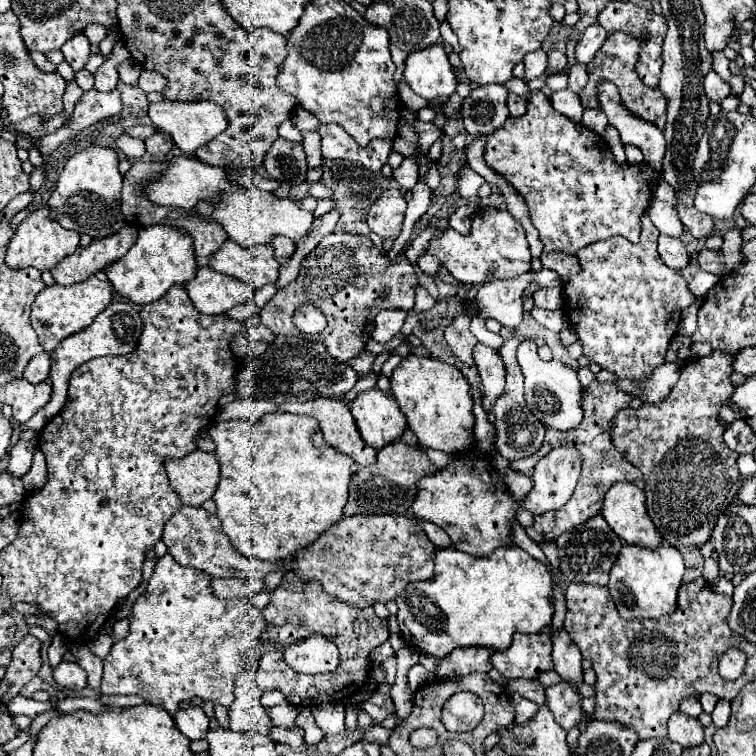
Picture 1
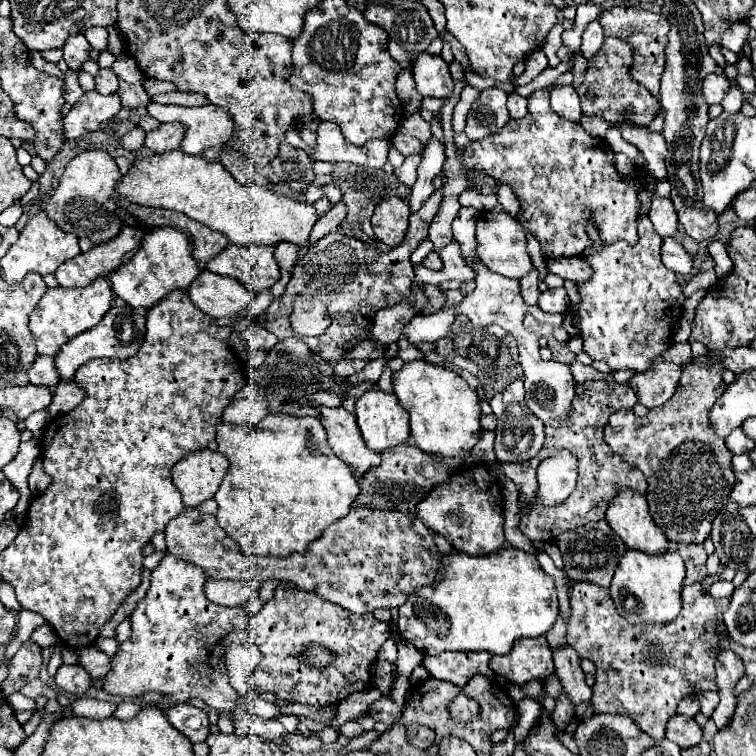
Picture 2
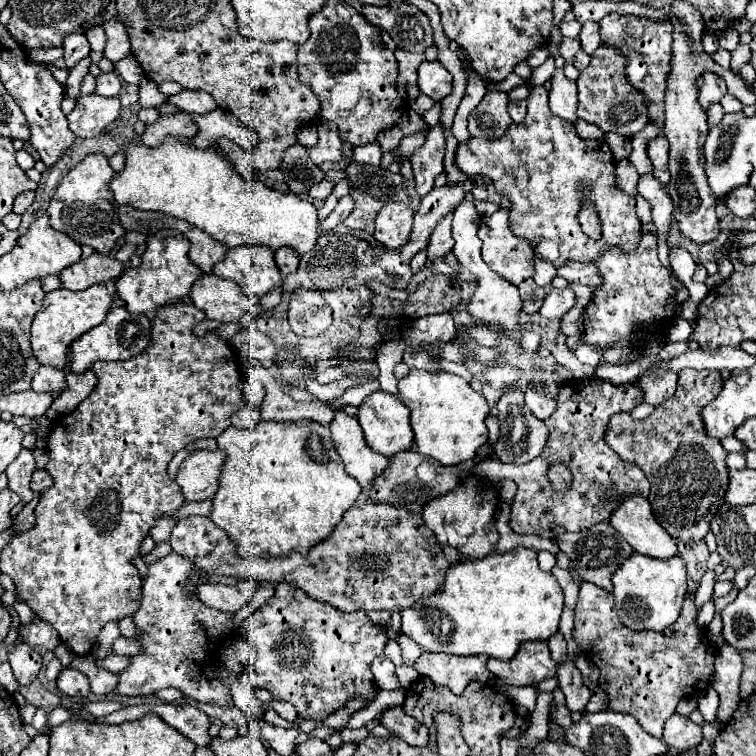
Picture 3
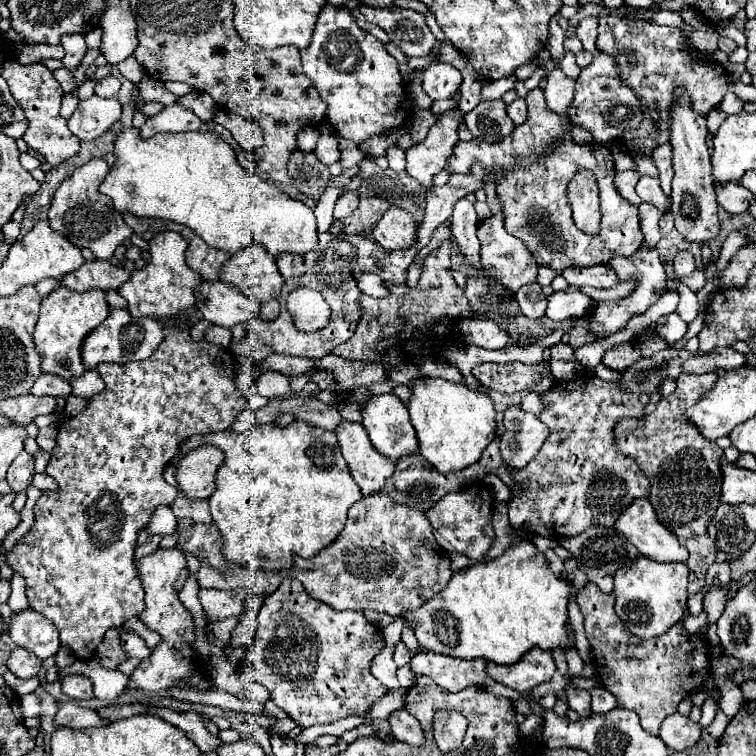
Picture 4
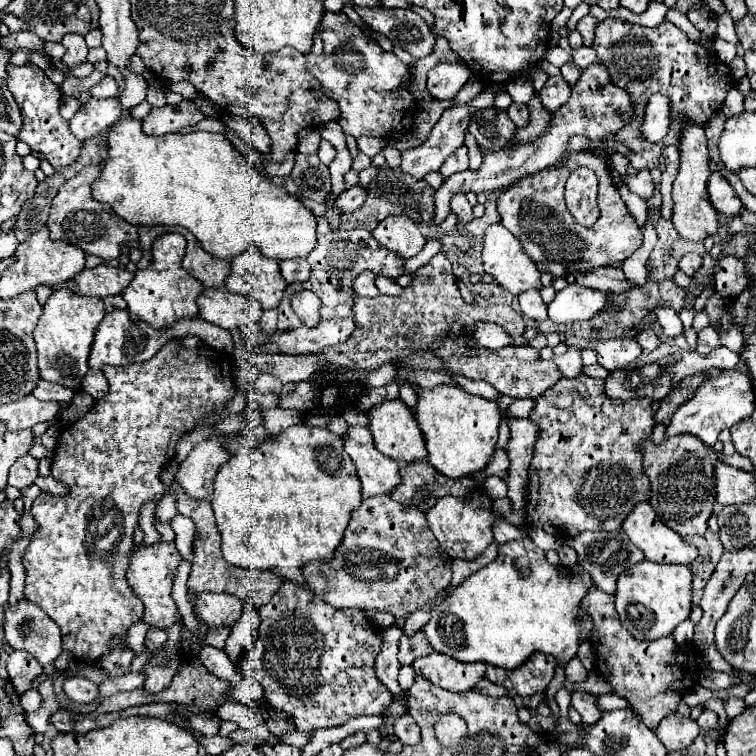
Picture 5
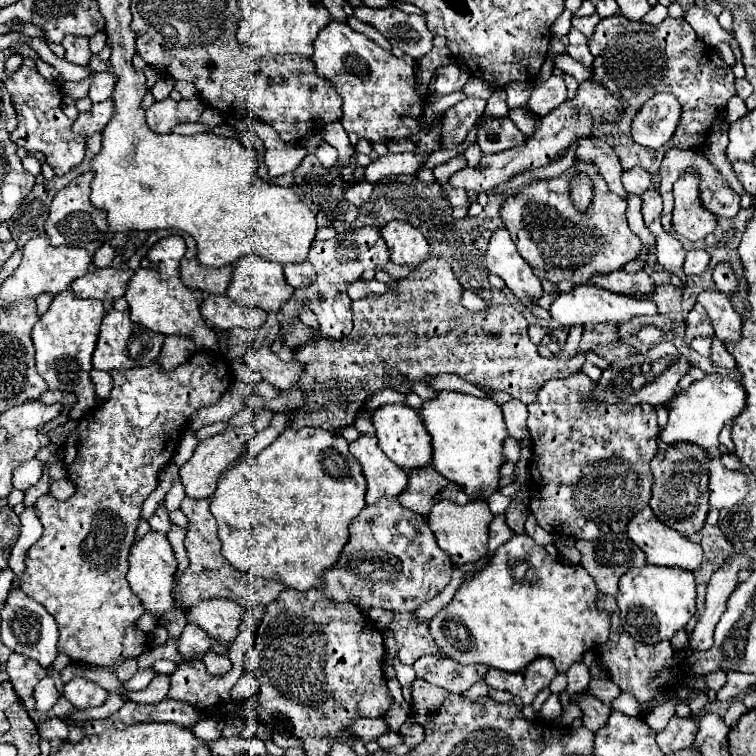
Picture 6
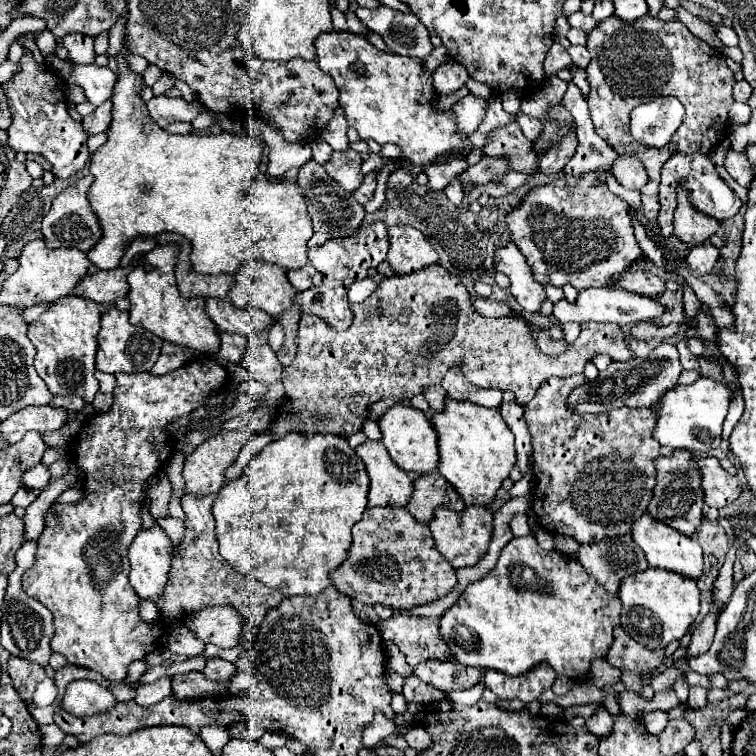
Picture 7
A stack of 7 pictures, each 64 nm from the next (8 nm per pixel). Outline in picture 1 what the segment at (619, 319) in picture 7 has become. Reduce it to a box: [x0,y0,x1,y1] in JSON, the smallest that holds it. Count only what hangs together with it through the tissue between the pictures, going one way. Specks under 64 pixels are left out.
[534,288,564,310]

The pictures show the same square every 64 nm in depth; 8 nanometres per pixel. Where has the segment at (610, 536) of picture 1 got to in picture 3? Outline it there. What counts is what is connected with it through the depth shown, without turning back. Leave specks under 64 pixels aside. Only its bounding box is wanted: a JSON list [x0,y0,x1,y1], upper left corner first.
[558,524,634,592]

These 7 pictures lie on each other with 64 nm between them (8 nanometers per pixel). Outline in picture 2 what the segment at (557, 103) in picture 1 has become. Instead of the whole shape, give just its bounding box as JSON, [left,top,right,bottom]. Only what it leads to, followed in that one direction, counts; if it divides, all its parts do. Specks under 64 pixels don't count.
[550,84,582,122]

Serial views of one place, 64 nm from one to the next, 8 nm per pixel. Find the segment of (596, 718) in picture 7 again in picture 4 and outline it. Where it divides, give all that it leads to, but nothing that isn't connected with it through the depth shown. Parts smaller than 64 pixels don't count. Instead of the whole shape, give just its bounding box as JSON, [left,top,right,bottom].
[566,686,592,718]

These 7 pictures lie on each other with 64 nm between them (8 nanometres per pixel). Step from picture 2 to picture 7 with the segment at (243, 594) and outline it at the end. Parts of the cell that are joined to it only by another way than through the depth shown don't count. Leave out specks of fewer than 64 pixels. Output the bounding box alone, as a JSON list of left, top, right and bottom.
[184,606,242,648]

